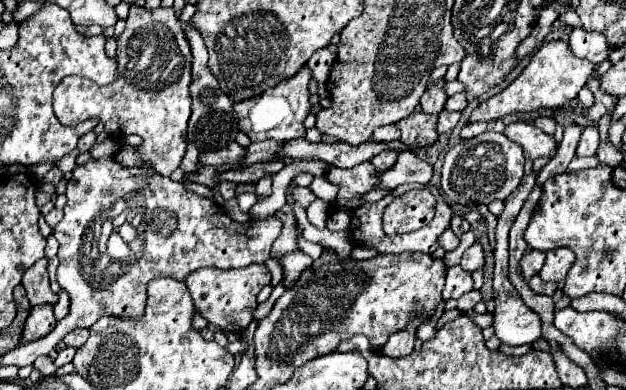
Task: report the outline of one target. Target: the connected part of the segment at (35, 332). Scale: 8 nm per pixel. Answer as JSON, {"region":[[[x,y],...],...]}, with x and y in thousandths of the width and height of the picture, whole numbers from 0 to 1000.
{"region":[[[58,782],[51,787],[42,838],[38,838],[38,874],[58,874],[83,849],[89,833],[89,813],[83,797],[83,782]]]}

